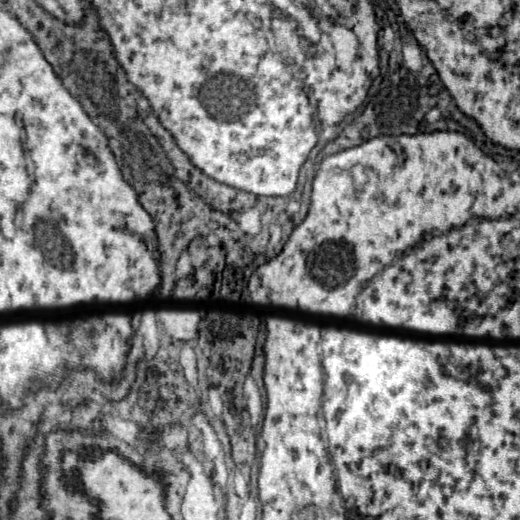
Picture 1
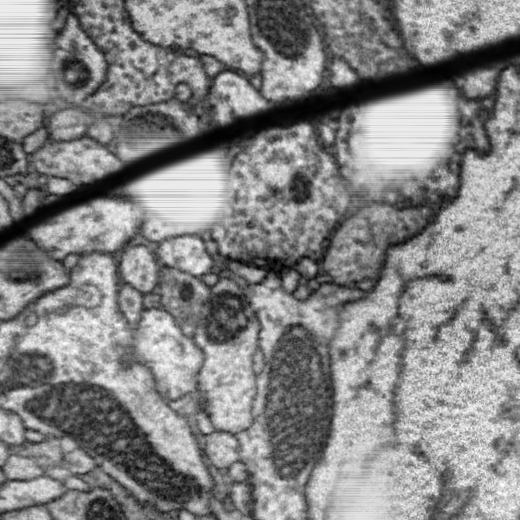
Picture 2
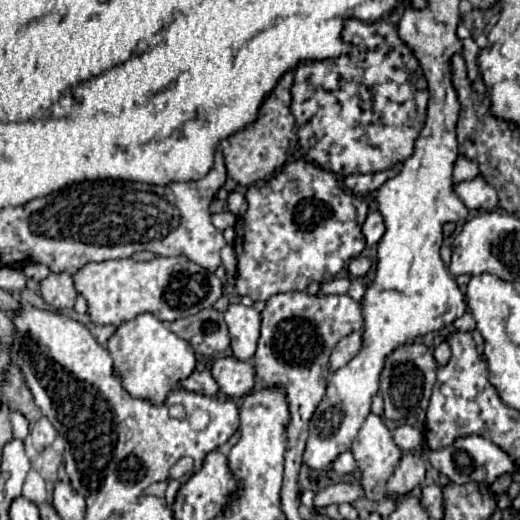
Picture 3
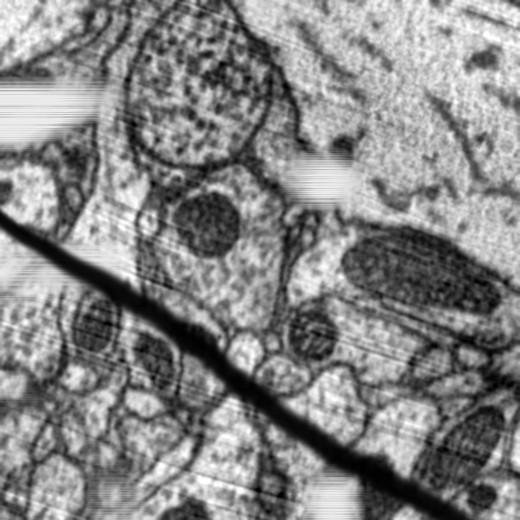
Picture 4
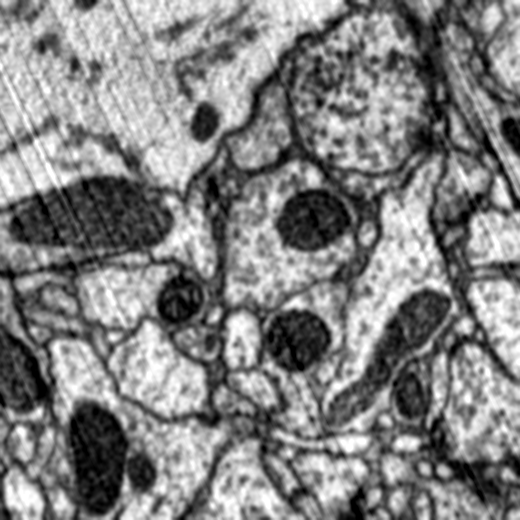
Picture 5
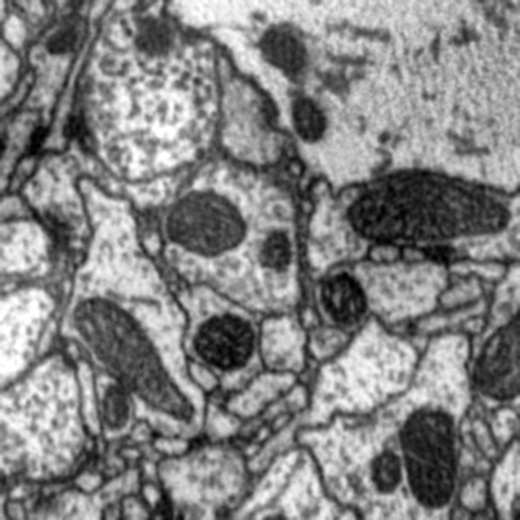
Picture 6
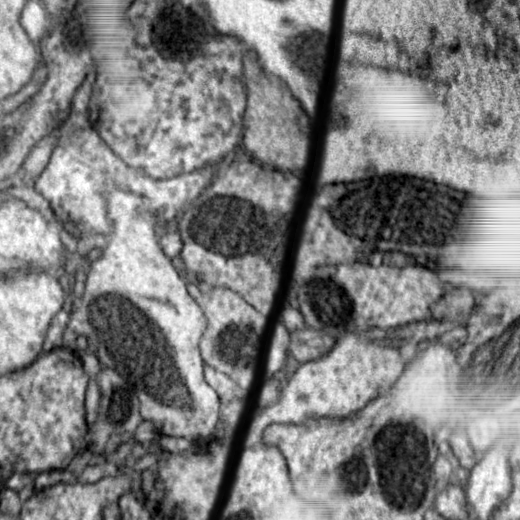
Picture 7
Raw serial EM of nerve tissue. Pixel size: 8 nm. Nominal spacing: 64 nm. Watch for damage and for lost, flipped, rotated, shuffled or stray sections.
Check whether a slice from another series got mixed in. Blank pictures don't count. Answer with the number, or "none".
1

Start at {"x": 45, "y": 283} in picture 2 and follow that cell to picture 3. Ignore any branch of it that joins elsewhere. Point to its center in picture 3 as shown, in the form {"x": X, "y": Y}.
{"x": 201, "y": 498}

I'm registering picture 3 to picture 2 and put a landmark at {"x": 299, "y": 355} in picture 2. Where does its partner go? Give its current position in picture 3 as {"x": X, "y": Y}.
{"x": 155, "y": 213}

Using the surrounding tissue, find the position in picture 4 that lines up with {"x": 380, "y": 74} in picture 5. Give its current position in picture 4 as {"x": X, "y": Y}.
{"x": 186, "y": 56}

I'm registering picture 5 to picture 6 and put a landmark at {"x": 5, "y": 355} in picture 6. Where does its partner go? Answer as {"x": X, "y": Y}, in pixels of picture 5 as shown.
{"x": 519, "y": 341}

